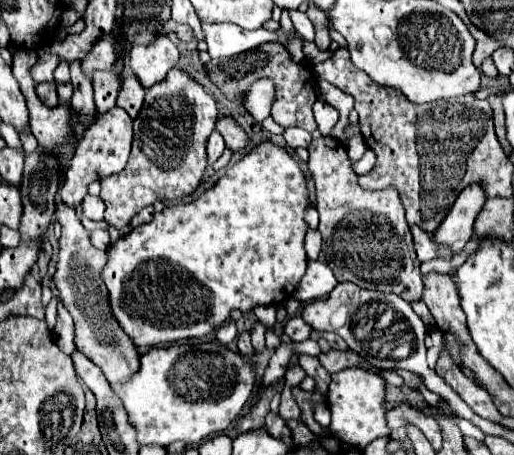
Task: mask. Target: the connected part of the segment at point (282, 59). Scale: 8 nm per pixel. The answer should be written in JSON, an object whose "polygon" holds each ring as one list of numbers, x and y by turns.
{"polygon":[[263,43,261,47,247,51,245,57,233,57,233,59,217,59,205,63,205,73,209,81,219,87,229,101,235,101,237,105,245,107,245,91,251,87,251,83,259,81,261,77,267,77,275,85,275,101,271,105,271,117,275,123,287,127,303,127,309,133,317,129,317,123,313,119,311,105,317,101,315,83,317,77,311,71,307,63,295,63,291,59,291,53,281,43]]}

